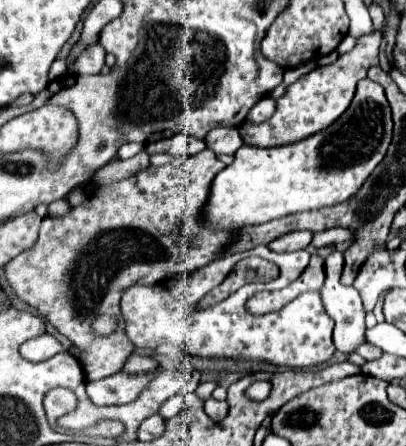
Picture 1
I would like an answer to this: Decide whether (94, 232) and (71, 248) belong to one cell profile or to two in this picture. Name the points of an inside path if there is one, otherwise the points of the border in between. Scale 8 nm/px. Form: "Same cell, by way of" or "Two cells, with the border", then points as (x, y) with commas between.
Same cell, by way of (83, 242)

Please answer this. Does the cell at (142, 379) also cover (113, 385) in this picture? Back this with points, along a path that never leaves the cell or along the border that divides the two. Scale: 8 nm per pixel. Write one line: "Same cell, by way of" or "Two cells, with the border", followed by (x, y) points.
Same cell, by way of (126, 384)

